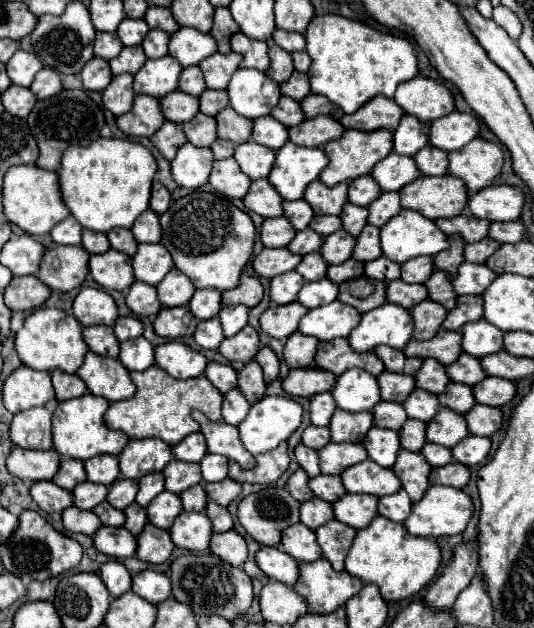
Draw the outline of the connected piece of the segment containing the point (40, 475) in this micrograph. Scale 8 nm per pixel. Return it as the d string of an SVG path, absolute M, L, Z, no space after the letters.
M13 448L13 452L7 458L7 470L21 480L33 480L33 482L45 478L51 480L59 470L59 456L53 450L41 452L41 450Z

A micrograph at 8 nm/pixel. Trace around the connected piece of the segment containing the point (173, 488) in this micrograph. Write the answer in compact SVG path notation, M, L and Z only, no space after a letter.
M171 460L163 468L163 476L165 476L165 490L181 494L183 490L201 482L201 468L199 464L193 464L193 462Z

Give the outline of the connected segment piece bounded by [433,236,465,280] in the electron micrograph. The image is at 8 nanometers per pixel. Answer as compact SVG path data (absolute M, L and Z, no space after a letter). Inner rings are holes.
M449 236L447 238L449 242L449 248L445 252L439 252L435 258L433 258L433 266L437 270L443 270L449 274L449 278L453 280L455 278L455 272L459 268L459 264L463 262L463 248L465 248L465 242L461 240L461 236Z

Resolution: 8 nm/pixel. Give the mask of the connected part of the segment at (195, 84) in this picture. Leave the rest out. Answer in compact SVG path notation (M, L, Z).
M189 66L189 68L183 68L181 70L181 76L179 76L179 90L191 94L191 96L199 96L203 90L205 90L205 80L203 80L203 74L197 66Z

